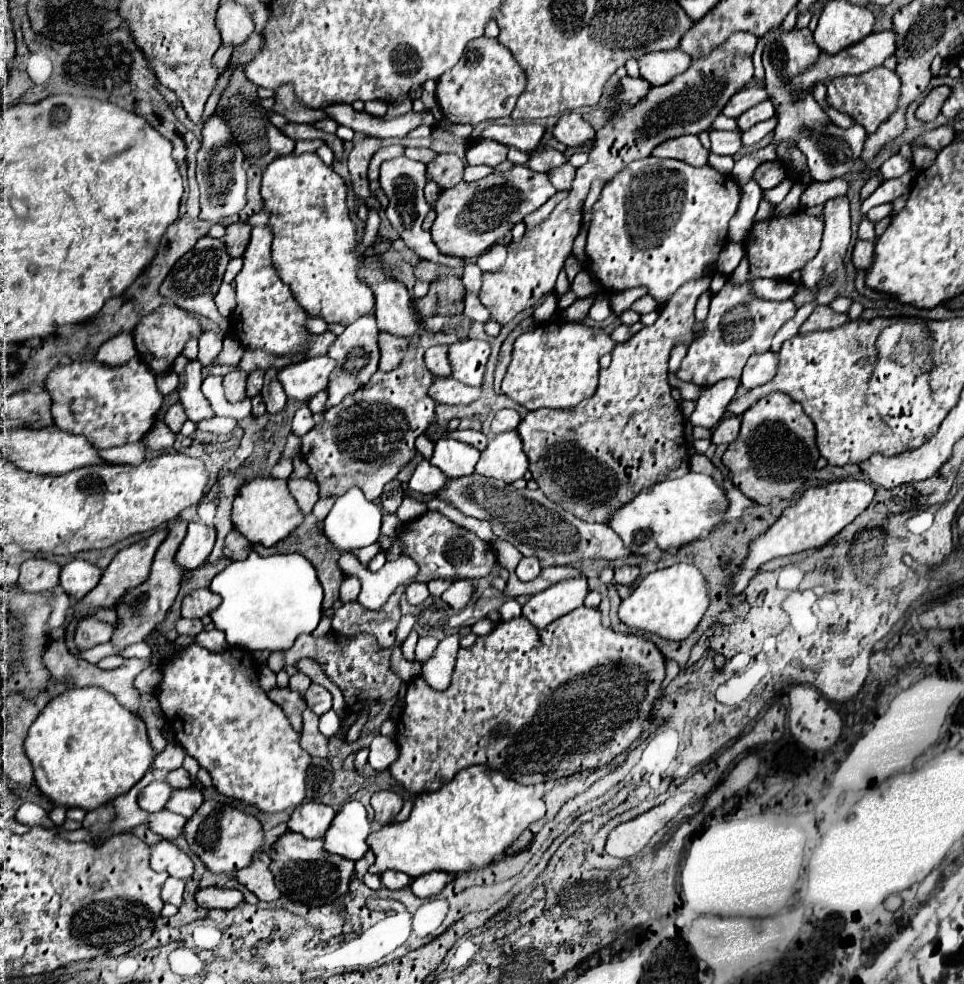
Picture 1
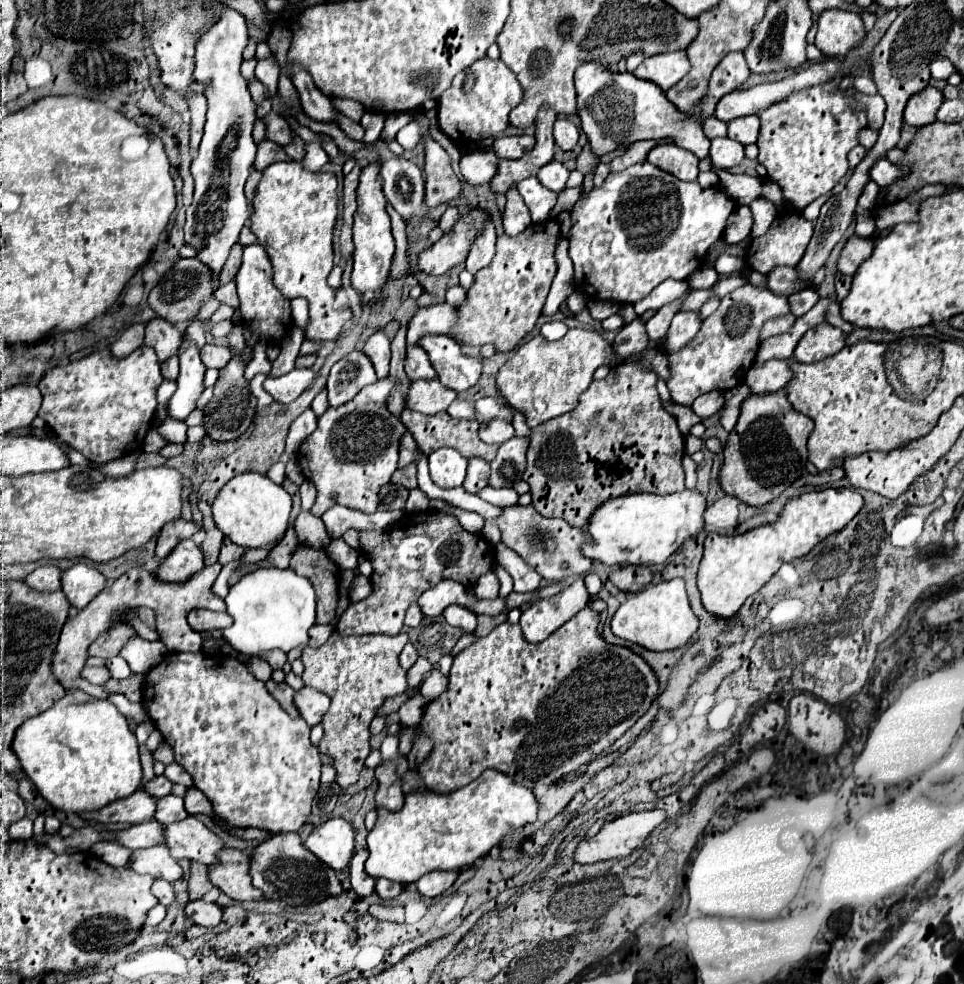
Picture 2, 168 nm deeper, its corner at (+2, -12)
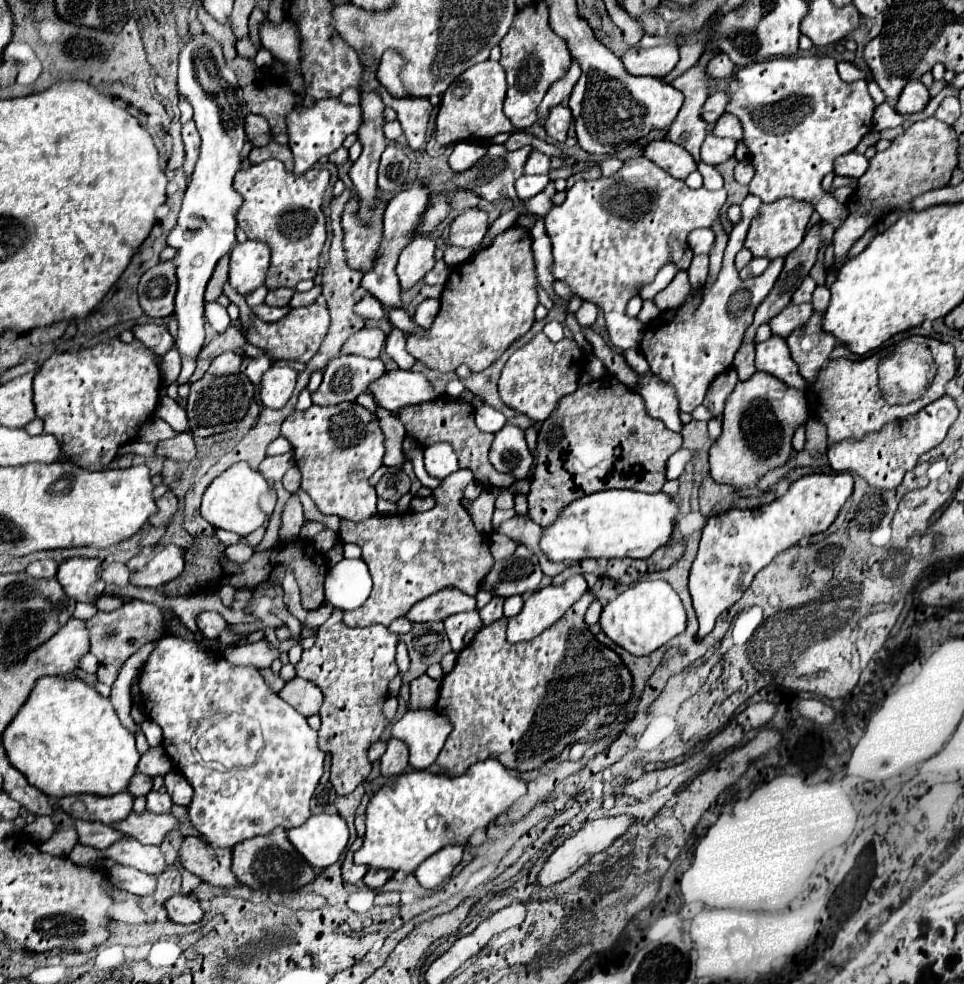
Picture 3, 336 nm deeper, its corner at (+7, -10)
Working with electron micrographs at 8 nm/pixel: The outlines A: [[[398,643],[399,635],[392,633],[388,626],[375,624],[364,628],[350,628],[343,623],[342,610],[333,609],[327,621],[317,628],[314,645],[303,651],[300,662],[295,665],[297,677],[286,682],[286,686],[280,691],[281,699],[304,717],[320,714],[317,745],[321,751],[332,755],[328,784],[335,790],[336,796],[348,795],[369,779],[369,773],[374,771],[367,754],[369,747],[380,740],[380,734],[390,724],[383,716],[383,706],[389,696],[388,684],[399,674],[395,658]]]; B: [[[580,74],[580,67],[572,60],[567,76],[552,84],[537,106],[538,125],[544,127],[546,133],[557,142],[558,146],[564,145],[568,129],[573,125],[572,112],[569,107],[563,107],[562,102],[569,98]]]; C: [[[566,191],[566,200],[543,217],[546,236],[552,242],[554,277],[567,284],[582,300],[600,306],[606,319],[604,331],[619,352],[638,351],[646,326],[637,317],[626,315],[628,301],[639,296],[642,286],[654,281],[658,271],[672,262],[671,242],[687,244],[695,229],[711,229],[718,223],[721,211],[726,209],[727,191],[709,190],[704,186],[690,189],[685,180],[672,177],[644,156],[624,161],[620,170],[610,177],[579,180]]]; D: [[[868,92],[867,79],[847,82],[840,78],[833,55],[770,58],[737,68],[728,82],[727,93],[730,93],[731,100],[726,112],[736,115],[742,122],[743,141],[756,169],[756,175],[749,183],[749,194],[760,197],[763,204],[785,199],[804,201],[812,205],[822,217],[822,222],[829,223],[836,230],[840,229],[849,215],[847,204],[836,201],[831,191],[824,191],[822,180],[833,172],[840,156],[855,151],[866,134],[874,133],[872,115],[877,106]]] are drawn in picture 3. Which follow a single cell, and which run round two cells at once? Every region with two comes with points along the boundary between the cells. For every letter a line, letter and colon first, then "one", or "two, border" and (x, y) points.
A: two, border (297, 676), (306, 678), (320, 689), (322, 701), (319, 706), (319, 713)
B: two, border (561, 104), (556, 104), (547, 113), (543, 126)
C: one
D: one

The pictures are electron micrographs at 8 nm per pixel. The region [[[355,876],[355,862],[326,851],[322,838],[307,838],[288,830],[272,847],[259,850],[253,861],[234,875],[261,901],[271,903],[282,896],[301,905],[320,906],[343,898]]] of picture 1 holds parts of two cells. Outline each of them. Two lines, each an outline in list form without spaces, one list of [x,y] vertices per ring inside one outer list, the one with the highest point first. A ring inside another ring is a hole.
[[[288,830],[272,845],[272,849],[274,849],[274,857],[270,869],[274,875],[276,887],[282,896],[291,899],[293,903],[309,906],[325,905],[325,903],[332,903],[343,898],[349,891],[349,885],[355,876],[355,862],[326,851],[322,838],[307,838],[301,833]]]
[[[265,846],[264,849],[256,853],[253,861],[247,867],[240,869],[234,875],[237,881],[243,886],[245,885],[257,898],[268,903],[277,901],[282,897],[270,869],[273,857],[274,849]]]

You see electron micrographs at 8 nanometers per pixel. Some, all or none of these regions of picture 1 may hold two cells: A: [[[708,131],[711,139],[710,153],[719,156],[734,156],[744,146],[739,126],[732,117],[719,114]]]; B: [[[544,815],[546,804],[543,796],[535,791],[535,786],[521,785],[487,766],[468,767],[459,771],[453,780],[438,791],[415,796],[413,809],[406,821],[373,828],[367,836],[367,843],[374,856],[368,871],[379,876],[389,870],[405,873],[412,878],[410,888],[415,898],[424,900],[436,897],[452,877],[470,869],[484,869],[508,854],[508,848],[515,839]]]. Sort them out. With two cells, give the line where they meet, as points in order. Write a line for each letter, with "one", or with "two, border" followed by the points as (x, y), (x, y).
A: two, border (712, 128), (736, 130), (739, 132)
B: two, border (451, 877), (442, 870), (430, 870), (412, 879)

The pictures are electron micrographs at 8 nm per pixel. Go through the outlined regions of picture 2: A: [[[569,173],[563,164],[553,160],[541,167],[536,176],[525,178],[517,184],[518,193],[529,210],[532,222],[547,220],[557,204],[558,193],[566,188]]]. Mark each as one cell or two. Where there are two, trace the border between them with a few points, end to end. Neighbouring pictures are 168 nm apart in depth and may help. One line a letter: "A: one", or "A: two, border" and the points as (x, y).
A: two, border (536, 176), (541, 183), (557, 194)

